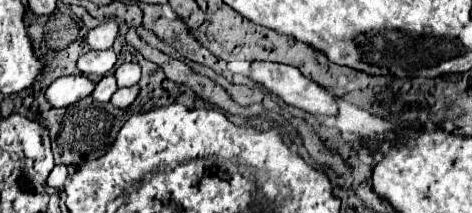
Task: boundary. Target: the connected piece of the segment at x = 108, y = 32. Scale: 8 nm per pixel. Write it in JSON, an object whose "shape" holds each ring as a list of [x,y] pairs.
{"shape":[[[113,19],[105,21],[87,33],[87,43],[91,49],[111,49],[111,45],[117,37],[117,31],[119,31],[117,21],[113,21]]]}

